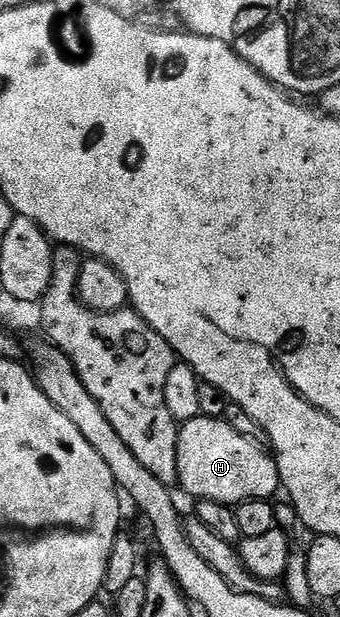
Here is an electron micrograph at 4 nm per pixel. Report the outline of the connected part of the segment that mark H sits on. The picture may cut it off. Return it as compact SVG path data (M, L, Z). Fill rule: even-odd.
M201 414L197 419L186 421L180 427L178 473L178 487L186 494L193 495L193 500L196 501L235 505L247 499L271 500L272 494L281 490L280 470L276 468L275 458L264 447L246 441L246 437L242 437L242 433L238 433L224 419L208 419Z

